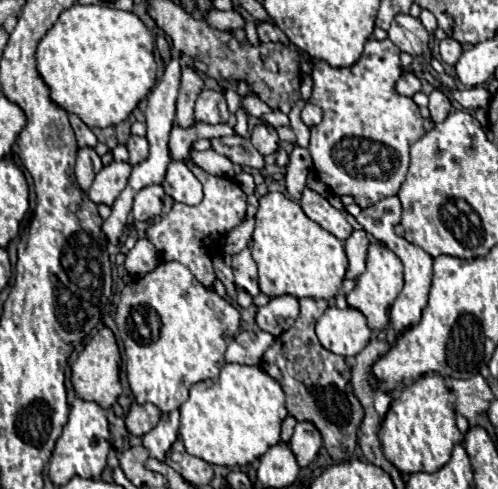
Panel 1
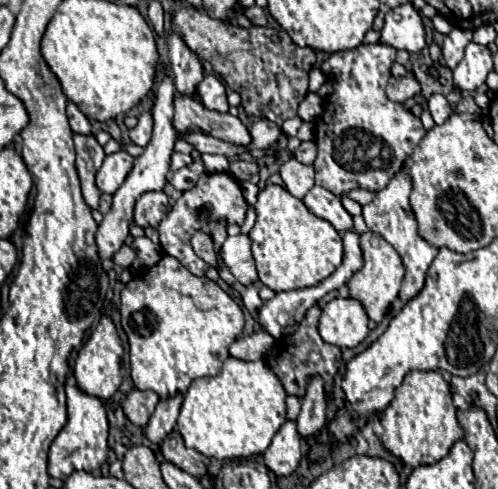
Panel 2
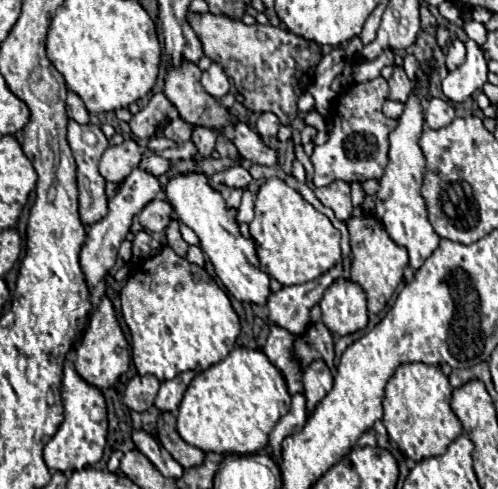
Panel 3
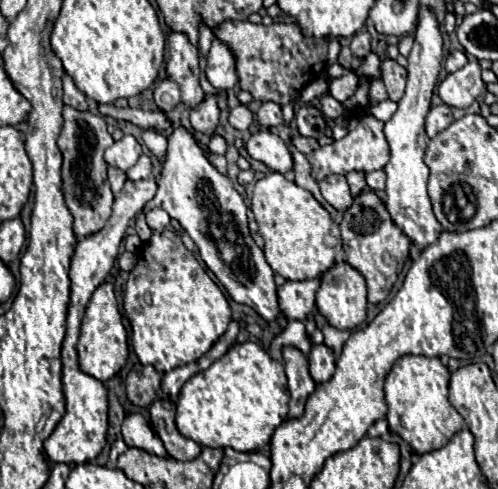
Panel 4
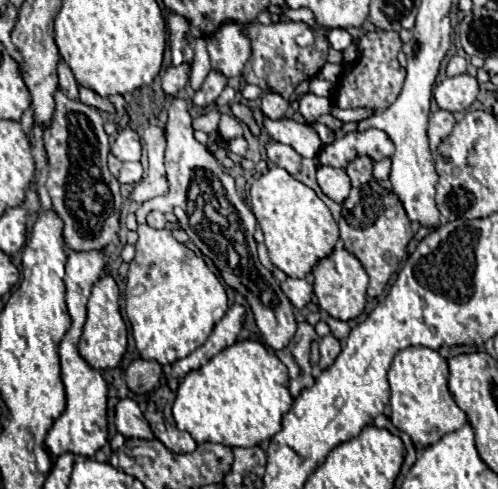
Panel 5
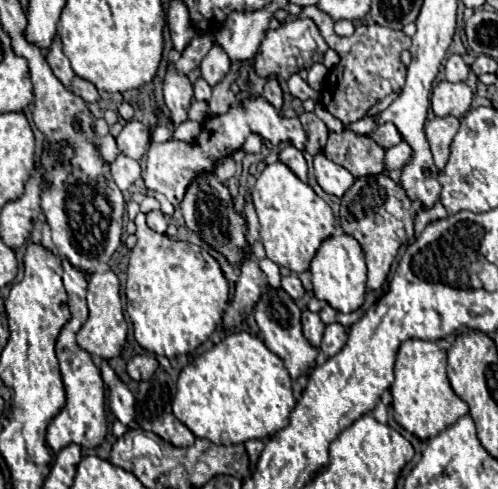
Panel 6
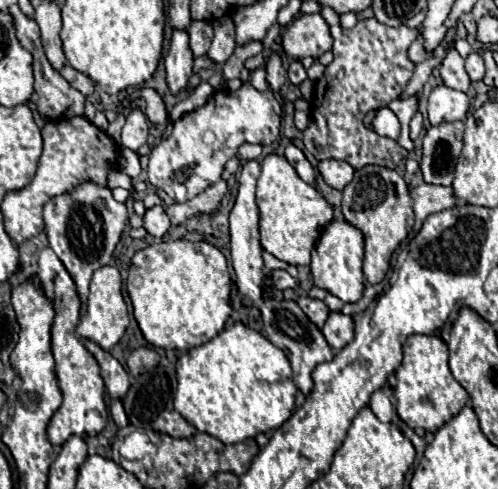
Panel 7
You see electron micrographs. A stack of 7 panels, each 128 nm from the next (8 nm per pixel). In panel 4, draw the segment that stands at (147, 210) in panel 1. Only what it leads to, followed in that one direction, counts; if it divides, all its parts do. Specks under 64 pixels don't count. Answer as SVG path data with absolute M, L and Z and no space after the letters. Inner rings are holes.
M154 208L154 210L150 210L148 214L146 214L146 222L148 222L148 226L152 228L152 230L164 230L168 224L170 224L170 216L164 212L164 210L160 210L160 208Z

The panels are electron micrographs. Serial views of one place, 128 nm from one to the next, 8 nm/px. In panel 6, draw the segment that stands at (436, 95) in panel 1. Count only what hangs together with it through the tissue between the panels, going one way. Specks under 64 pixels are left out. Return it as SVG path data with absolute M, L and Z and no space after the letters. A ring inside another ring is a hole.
M454 116L434 118L426 124L426 138L434 156L434 166L438 170L438 176L444 174L444 166L450 156L450 144L460 128L460 120Z

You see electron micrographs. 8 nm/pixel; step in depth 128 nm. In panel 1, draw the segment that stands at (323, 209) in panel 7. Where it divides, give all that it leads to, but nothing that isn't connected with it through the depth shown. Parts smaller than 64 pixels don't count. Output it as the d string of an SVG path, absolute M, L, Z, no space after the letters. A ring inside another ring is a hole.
M268 192L266 196L260 196L250 252L258 264L260 292L268 294L270 298L292 294L296 298L310 296L332 302L338 296L348 268L342 242L310 220L300 204L282 192Z

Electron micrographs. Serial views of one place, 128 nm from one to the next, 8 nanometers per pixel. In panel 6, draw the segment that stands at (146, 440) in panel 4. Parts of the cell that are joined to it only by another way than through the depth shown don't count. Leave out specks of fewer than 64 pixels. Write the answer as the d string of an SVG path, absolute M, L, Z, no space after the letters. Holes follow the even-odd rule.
M104 360L100 362L100 372L102 372L102 380L110 390L110 408L114 412L114 416L128 428L136 428L134 422L134 396L128 390L128 386L116 376L114 368Z

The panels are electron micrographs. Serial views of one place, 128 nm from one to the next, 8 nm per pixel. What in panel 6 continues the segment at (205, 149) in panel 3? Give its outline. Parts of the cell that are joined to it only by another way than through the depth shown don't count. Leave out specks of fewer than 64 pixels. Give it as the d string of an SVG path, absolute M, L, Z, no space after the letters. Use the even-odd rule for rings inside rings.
M214 44L208 52L208 56L202 60L200 64L200 70L202 70L202 78L210 84L210 86L216 86L222 78L224 78L224 72L228 72L230 68L230 58L228 54L218 46Z

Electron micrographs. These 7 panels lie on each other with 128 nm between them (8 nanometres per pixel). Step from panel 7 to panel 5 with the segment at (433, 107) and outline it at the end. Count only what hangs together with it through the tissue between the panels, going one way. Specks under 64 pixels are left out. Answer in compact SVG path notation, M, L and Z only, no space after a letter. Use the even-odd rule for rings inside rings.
M460 74L454 78L444 78L436 90L434 90L434 98L440 110L448 110L448 112L462 112L468 110L470 104L476 100L480 88L476 78L468 76L468 74Z

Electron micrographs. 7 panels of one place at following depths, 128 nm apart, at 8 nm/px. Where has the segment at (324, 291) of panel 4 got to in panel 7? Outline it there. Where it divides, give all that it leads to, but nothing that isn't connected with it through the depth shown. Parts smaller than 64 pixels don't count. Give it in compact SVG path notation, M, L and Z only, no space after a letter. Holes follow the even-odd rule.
M332 220L320 240L312 250L312 278L318 288L324 288L338 296L342 302L358 302L364 290L364 274L362 274L362 258L364 258L364 238L362 232L348 224L346 220Z

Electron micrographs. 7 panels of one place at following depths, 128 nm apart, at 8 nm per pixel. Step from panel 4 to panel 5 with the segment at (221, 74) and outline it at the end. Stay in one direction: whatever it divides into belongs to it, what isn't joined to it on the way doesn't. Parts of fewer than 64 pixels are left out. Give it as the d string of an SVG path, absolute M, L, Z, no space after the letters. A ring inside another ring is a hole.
M240 22L222 24L212 36L206 38L212 68L224 72L224 76L240 76L246 60L252 54L250 38L242 32Z

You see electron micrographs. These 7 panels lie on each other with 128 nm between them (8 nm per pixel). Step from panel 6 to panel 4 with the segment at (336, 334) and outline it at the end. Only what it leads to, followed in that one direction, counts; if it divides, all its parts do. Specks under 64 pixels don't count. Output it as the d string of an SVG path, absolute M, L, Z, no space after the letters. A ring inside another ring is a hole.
M326 344L312 346L312 350L310 350L310 372L312 372L312 378L316 380L316 384L330 380L330 376L334 372L334 364L336 364L336 356L334 356L332 348L328 348Z

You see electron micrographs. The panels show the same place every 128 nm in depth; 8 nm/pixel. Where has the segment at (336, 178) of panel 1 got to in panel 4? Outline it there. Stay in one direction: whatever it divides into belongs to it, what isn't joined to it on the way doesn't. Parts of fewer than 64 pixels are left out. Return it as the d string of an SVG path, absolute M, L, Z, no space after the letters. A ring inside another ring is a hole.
M374 80L372 86L370 86L370 102L374 104L374 102L382 102L382 100L386 100L386 98L388 98L388 96L386 96L384 84L382 84L380 80ZM370 114L352 116L350 126L348 126L350 132L342 140L336 140L330 146L320 146L316 152L308 154L308 160L314 168L316 180L322 180L330 174L348 174L350 170L362 170L362 172L382 170L384 164L388 162L388 156L390 156L382 128L384 128L384 124Z

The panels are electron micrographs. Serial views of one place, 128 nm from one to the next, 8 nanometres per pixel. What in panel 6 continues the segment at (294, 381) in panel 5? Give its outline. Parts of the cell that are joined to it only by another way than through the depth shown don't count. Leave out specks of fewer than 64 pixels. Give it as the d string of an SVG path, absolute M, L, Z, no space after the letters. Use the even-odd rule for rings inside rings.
M304 310L302 312L302 326L304 326L304 336L316 346L322 342L322 332L324 332L324 322L320 320L318 312Z

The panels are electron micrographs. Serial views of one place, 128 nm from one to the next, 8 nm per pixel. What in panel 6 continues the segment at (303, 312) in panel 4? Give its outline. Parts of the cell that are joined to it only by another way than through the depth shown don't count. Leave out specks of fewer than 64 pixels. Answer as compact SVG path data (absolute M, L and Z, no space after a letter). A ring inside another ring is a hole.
M290 274L290 276L284 276L282 278L282 288L294 298L294 300L298 300L302 294L304 294L304 288L302 288L302 282L298 280L298 276L296 274Z

